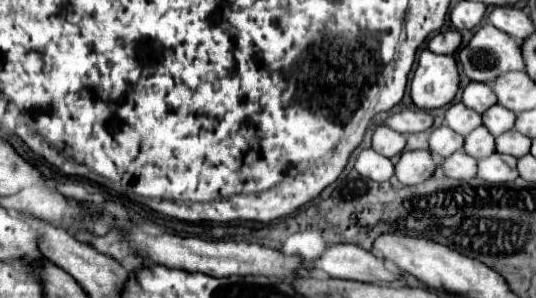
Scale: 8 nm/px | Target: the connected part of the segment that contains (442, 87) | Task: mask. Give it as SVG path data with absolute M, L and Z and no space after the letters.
M423 50L419 54L417 70L411 78L411 100L413 100L413 104L421 110L441 108L441 106L447 106L453 100L457 90L459 90L459 72L457 72L455 58L449 56L449 54L439 56L439 54L431 54L429 50Z

